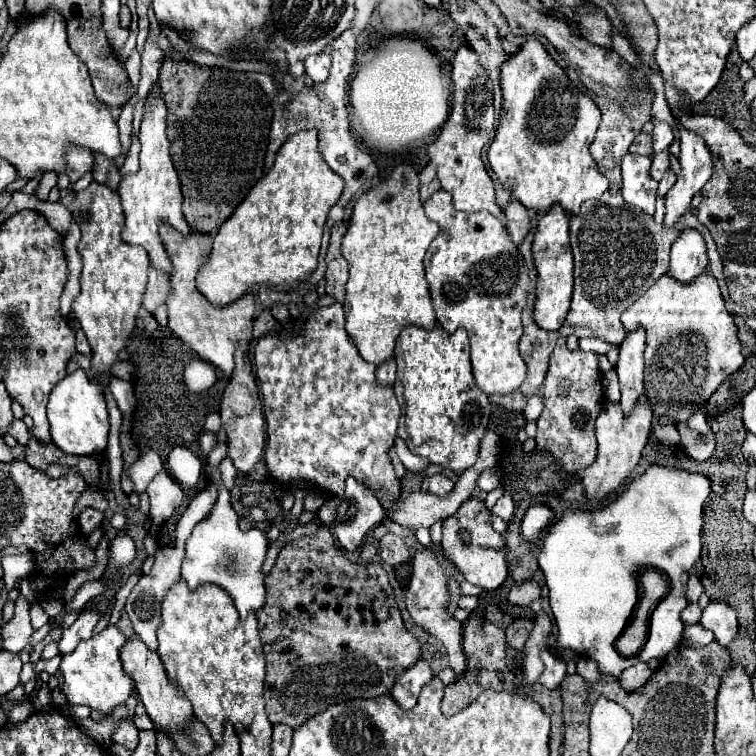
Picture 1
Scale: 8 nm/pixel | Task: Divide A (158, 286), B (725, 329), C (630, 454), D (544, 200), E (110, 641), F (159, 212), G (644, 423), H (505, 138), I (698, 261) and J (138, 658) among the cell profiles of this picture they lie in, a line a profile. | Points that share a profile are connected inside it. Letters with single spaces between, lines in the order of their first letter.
A
B
C G
D H
E
F
I
J

